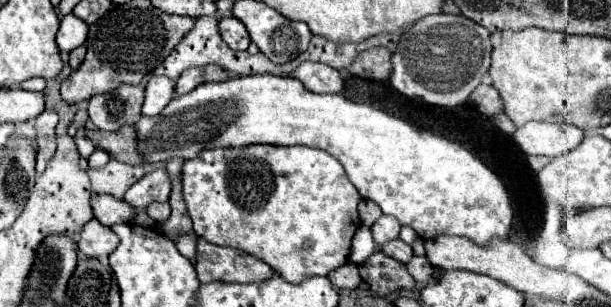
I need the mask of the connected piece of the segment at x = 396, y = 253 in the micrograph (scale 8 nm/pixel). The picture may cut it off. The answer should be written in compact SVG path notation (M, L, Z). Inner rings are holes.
M394 239L394 241L386 243L386 245L382 247L382 251L384 251L388 257L398 259L400 263L408 263L408 261L410 261L410 257L414 255L414 253L412 253L412 247L410 247L408 243L400 241L400 239Z

